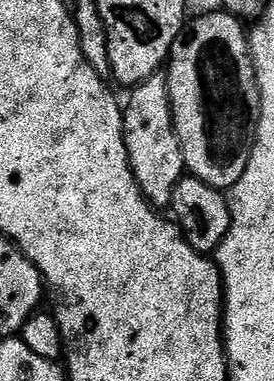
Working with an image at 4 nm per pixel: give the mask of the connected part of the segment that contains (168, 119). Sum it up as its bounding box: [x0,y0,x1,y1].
[124,73,186,208]

